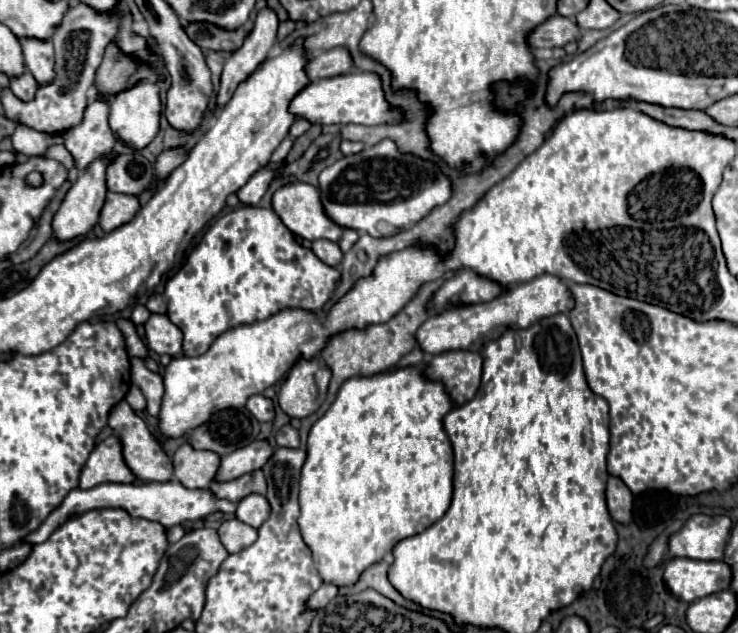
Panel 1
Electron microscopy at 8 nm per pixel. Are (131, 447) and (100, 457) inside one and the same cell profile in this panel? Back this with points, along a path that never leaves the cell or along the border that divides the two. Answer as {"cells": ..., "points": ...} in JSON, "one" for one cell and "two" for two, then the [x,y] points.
{"cells":"two","points":[[114,435],[117,435],[121,441],[124,461],[128,469],[134,474],[136,481]]}

